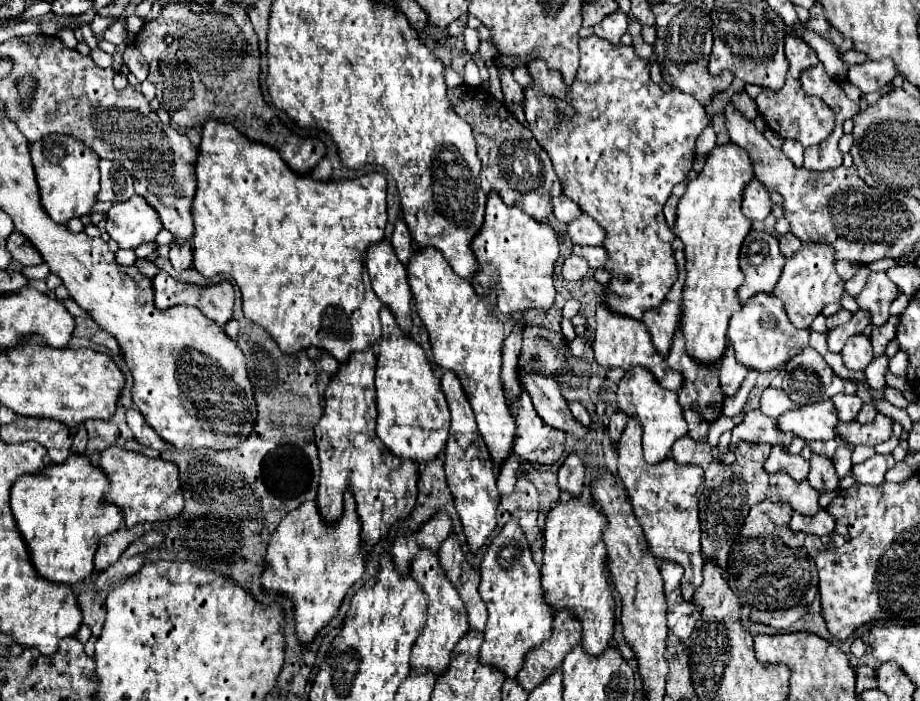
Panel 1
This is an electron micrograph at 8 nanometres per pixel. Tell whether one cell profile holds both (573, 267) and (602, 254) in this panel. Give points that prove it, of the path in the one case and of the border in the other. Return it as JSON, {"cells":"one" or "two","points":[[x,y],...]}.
{"cells":"two","points":[[573,252],[576,255],[580,255],[580,257],[583,257],[588,262],[589,268],[591,270]]}

